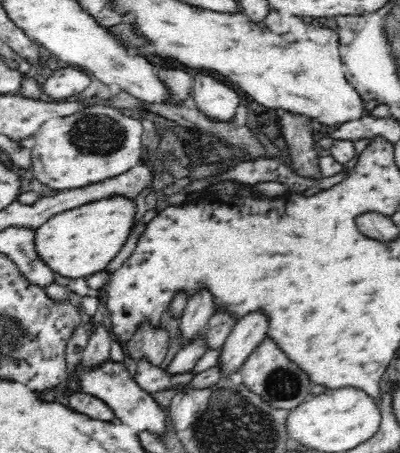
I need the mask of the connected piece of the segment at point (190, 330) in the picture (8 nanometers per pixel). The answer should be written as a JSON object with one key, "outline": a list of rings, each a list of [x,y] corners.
{"outline":[[[210,288],[196,290],[184,308],[180,320],[180,336],[185,343],[190,342],[198,333],[202,333],[210,317],[215,313],[217,302]]]}

